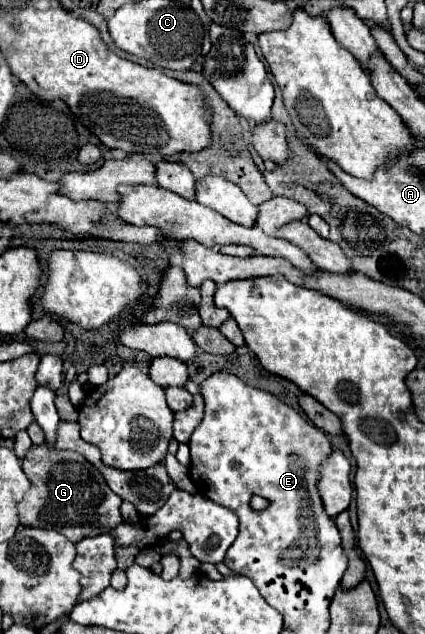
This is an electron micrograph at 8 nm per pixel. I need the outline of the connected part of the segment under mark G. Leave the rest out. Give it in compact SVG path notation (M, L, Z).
M33 446L23 458L23 472L31 480L29 494L19 502L19 520L23 526L57 530L71 542L111 534L121 522L121 498L111 492L99 468L77 452L53 452L45 446Z

